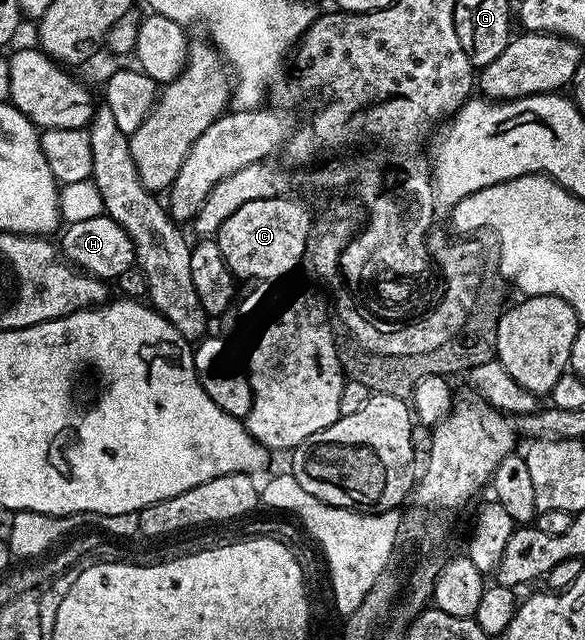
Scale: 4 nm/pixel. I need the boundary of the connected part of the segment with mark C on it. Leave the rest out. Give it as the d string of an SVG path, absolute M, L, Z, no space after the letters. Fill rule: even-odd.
M294 197L248 201L248 205L240 205L240 209L224 221L216 238L235 280L282 279L292 274L302 259L304 263L307 258L312 223L310 227L310 215L305 205L297 203Z

